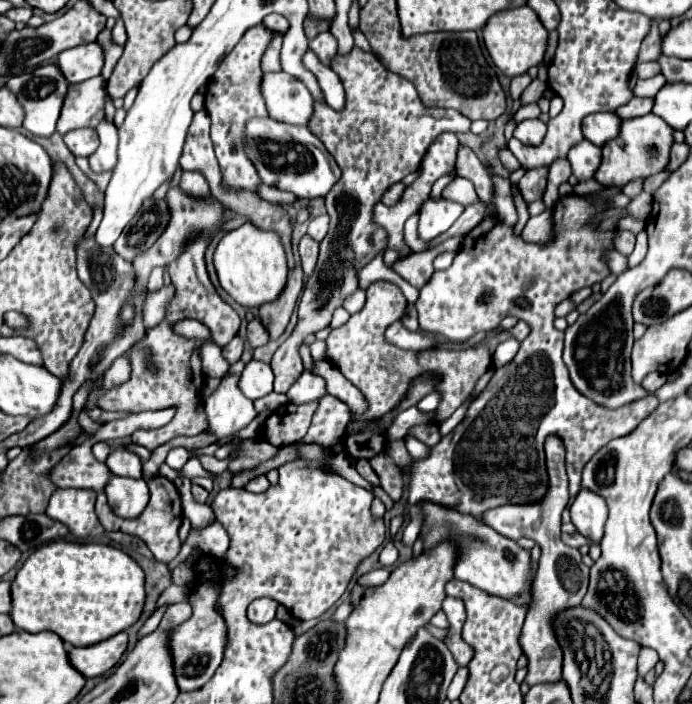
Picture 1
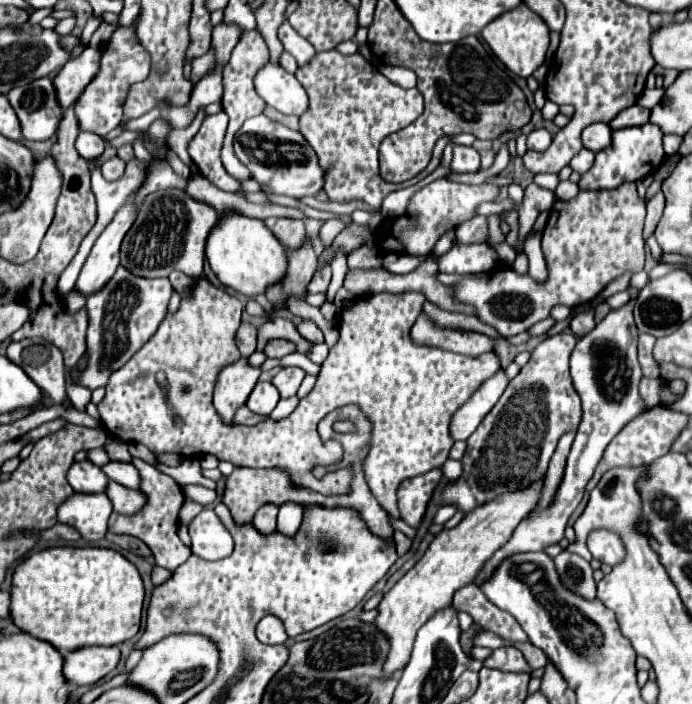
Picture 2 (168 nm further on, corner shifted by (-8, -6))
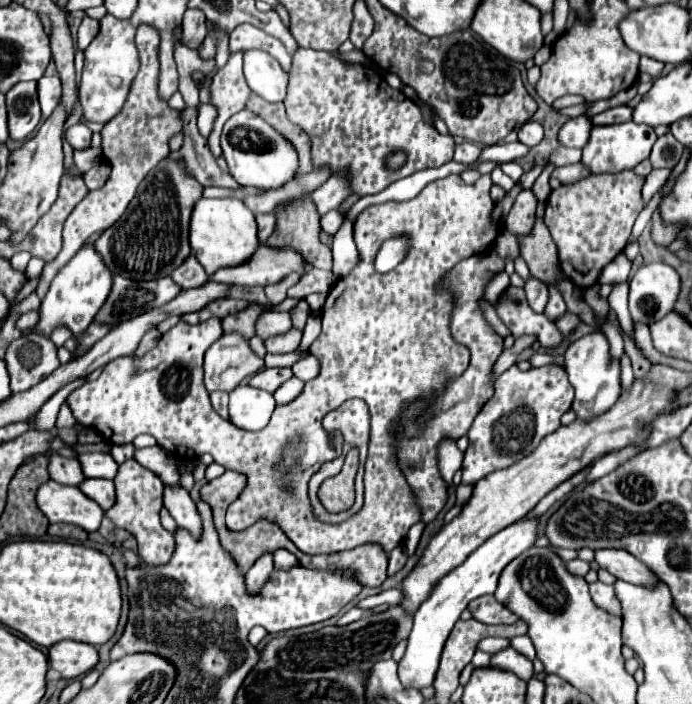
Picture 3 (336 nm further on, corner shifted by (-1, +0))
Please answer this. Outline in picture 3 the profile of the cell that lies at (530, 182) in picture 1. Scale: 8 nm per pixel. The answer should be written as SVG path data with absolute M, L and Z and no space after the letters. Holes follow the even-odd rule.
M523 189L517 195L517 199L507 215L507 231L513 235L529 233L533 227L533 221L535 221L535 207L537 207L537 199L535 199L533 191Z

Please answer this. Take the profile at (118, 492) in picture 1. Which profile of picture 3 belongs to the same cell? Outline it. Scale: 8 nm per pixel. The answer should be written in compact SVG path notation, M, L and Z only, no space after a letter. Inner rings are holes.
M85 479L79 487L87 497L97 501L105 511L115 503L115 485L109 479Z

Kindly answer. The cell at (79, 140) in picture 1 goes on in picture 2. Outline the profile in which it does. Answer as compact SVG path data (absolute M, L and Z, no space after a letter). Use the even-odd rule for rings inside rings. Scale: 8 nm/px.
M80 133L78 139L76 139L76 151L88 159L88 161L94 161L98 159L102 153L104 153L104 139L96 133Z

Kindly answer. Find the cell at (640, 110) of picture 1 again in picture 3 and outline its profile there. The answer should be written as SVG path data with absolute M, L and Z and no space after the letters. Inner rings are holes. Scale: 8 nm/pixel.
M621 105L621 107L613 107L613 109L607 109L599 115L593 115L591 121L595 125L611 125L611 123L623 123L623 121L629 121L633 115L633 107L629 105Z

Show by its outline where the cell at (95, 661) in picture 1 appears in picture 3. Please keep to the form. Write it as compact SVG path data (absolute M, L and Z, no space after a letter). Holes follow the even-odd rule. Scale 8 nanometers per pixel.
M61 641L49 649L49 667L61 673L63 679L85 675L99 663L99 651L93 645L77 641Z

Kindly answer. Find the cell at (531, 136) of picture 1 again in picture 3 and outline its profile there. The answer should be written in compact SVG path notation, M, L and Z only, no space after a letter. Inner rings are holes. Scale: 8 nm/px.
M527 121L519 129L519 141L529 145L529 147L535 147L541 139L543 139L543 127L539 123L535 123L535 121Z

